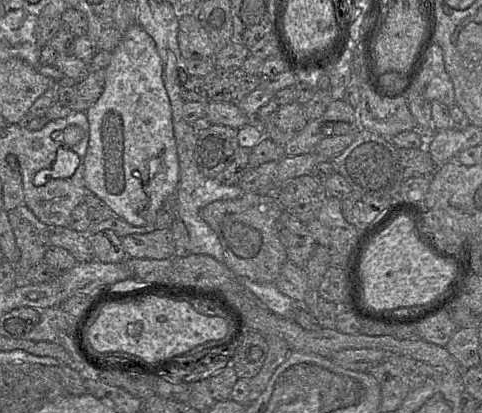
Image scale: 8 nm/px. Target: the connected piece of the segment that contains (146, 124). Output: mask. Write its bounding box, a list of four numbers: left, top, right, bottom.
[84,23,180,226]

